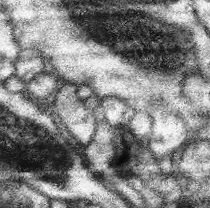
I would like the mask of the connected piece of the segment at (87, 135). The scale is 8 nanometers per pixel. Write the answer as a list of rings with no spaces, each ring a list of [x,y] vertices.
[[[63,84],[55,98],[55,116],[61,120],[65,130],[81,144],[89,146],[99,132],[95,114],[87,108],[87,102],[77,96],[75,84]]]

